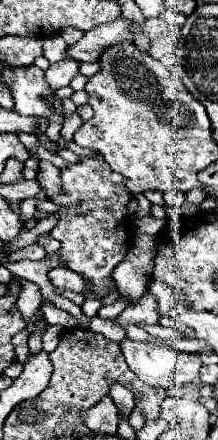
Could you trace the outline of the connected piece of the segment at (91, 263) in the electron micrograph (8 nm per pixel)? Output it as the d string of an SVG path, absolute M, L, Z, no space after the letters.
M82 157L82 163L62 169L62 187L64 193L56 195L52 201L68 205L68 209L60 211L62 219L52 229L52 237L62 243L60 255L66 261L66 267L88 279L94 297L106 297L114 287L110 275L124 259L134 235L134 225L126 215L130 193L126 191L124 177L114 173L102 157Z

